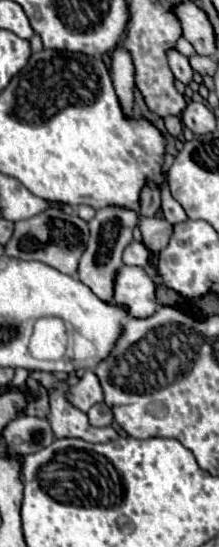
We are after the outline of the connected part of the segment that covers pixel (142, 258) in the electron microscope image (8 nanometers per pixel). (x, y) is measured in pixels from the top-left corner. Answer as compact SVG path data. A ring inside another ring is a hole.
M132 239L130 247L126 247L126 251L122 255L122 261L126 265L140 265L140 267L144 267L148 263L148 257L150 257L150 251L146 249L146 245L136 241L136 239Z

